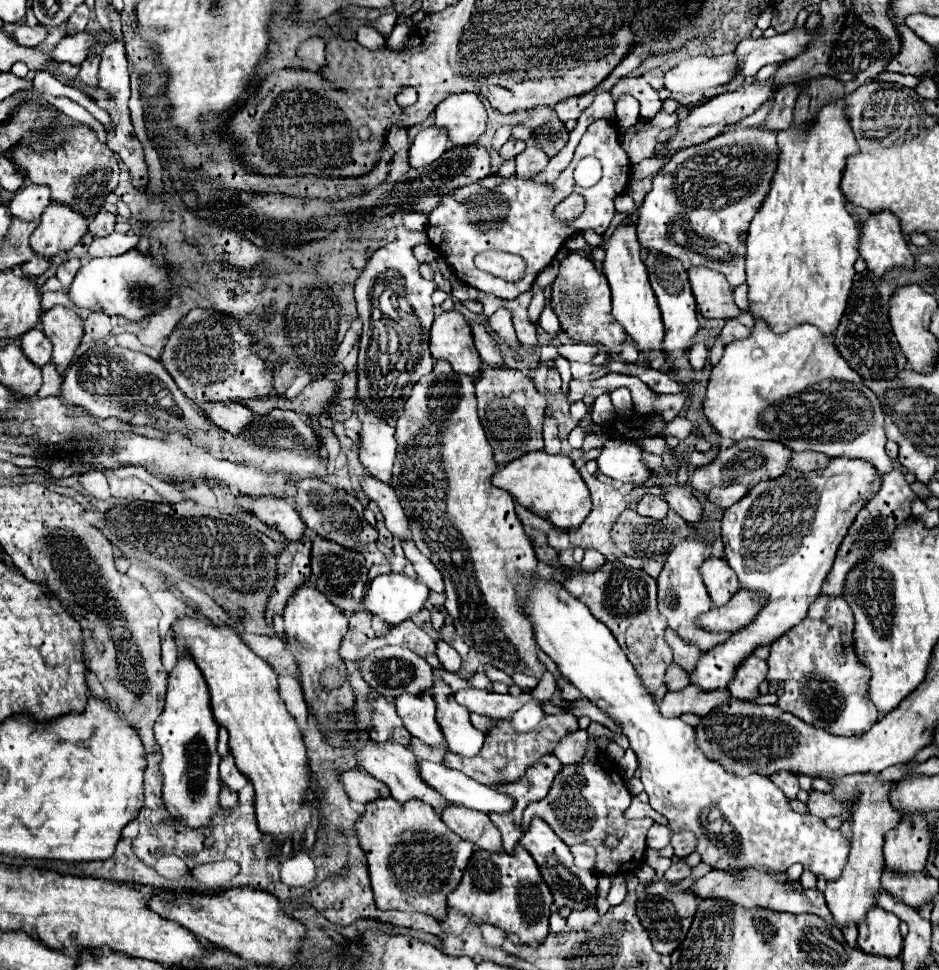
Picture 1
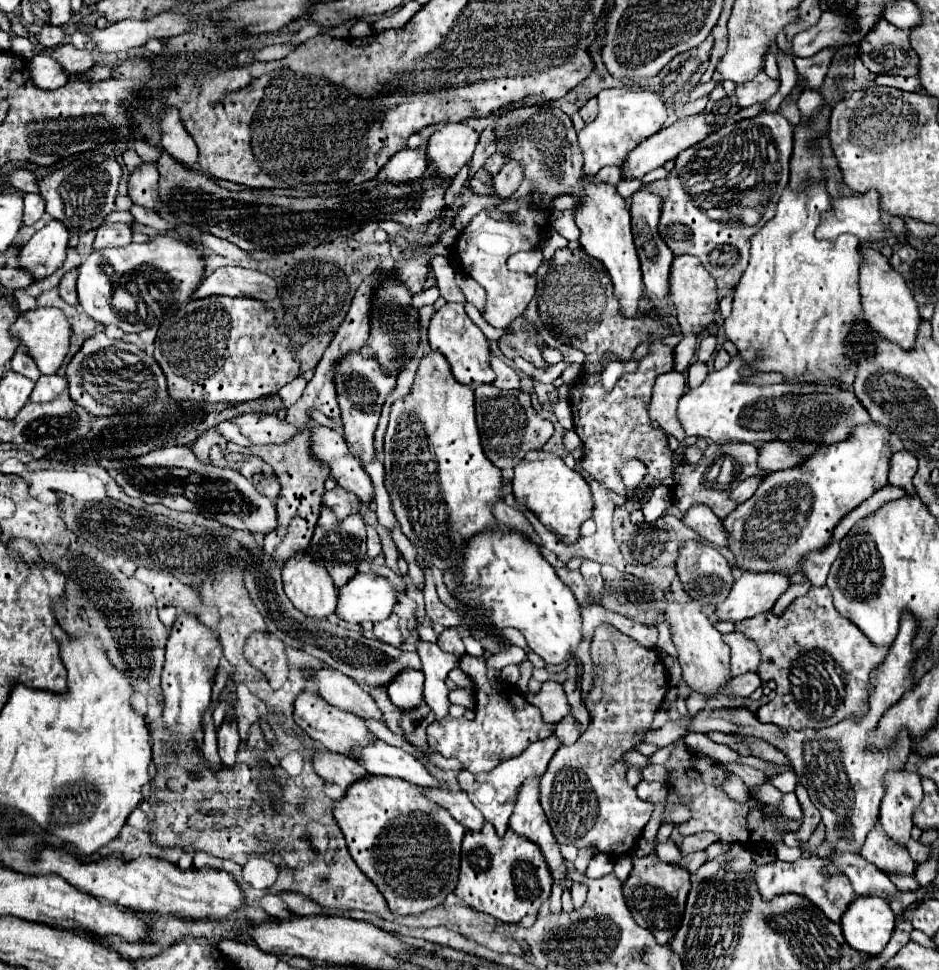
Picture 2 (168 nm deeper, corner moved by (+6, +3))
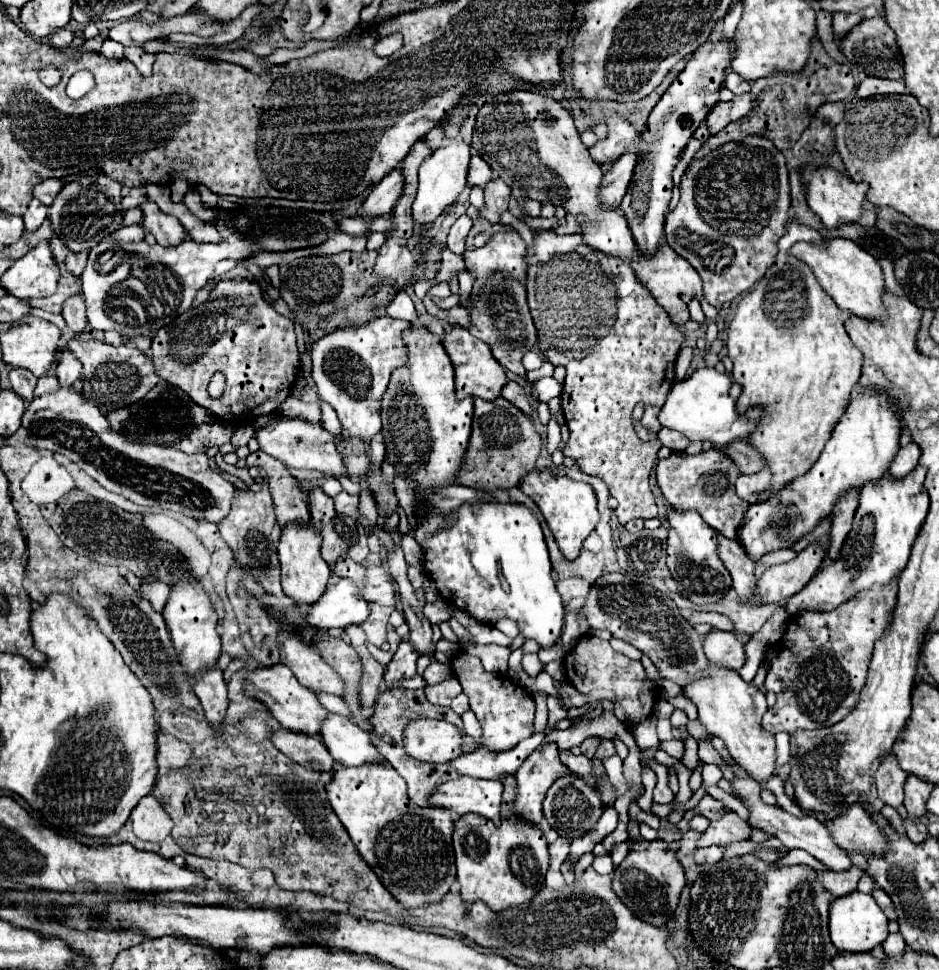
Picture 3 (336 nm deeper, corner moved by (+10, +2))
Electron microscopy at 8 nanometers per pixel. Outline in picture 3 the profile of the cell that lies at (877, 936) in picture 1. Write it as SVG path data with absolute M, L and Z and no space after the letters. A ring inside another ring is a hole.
M846 894L840 898L834 898L830 904L830 938L832 944L838 950L846 952L870 952L876 946L880 946L888 936L888 918L880 910L880 906L874 902L872 894Z

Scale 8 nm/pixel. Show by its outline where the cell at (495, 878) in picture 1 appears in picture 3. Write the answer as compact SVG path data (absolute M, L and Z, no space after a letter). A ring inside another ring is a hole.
M502 776L500 782L504 782L502 824L492 826L492 822L488 822L488 818L480 818L480 814L464 814L454 822L452 834L462 900L482 900L496 912L528 902L544 884L548 870L548 848L542 830L530 822L520 822L520 818L512 814L512 806L508 806L508 802L512 802L512 794L516 794L516 778Z

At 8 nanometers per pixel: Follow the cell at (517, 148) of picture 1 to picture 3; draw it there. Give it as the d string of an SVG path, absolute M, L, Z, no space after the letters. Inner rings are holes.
M474 154L468 168L468 186L484 188L490 180L492 180L492 168L478 154Z

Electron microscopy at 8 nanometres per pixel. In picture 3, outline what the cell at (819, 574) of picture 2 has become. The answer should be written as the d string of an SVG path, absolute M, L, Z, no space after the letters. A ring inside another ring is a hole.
M778 550L778 552L772 552L772 554L766 554L762 556L758 562L760 564L766 564L766 566L772 566L772 564L782 564L782 562L788 562L796 556L796 552L792 550Z

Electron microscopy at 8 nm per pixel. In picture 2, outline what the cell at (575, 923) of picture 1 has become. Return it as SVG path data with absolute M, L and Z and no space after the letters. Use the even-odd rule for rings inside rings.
M574 883L572 889L570 889L570 893L572 893L574 909L580 909L580 907L584 905L584 901L586 901L586 885L582 885L582 883Z

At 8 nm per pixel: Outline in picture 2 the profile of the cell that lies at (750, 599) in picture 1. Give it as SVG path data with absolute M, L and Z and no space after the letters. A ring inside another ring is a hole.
M742 573L742 577L734 581L730 595L716 605L716 617L736 623L770 611L788 585L784 573Z

